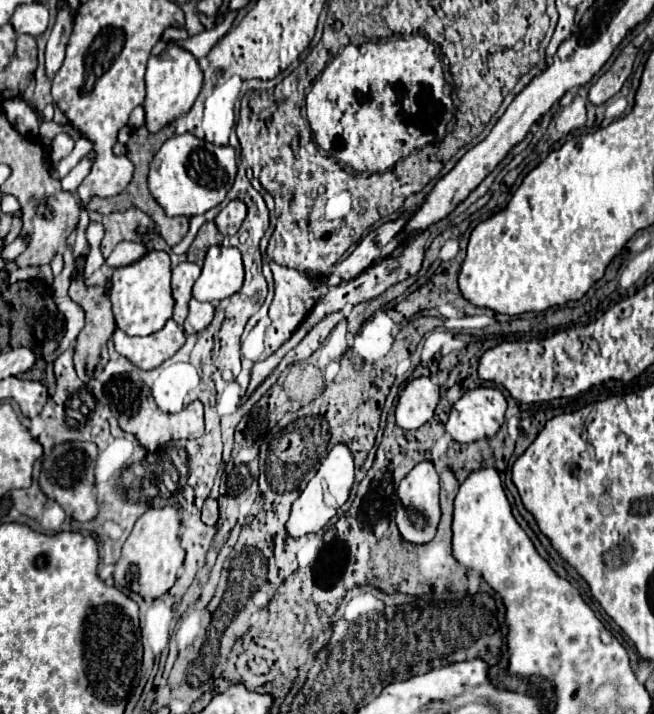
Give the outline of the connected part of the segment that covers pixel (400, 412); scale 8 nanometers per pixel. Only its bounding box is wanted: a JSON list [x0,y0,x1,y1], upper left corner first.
[396,377,438,429]

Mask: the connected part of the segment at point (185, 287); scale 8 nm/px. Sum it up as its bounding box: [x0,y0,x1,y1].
[172,263,200,327]

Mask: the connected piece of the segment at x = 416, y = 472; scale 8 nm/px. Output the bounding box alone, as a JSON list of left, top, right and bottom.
[396,461,440,545]

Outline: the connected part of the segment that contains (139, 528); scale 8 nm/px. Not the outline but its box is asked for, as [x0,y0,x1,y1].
[114,506,184,597]

